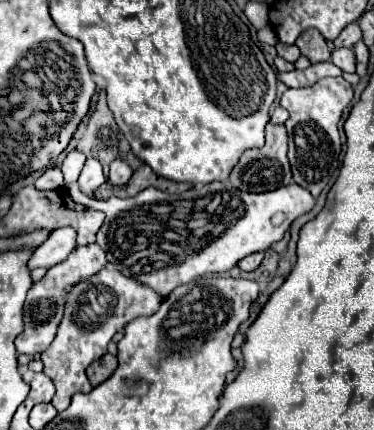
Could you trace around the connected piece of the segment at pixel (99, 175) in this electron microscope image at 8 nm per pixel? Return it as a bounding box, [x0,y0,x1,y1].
[79,158,105,198]

